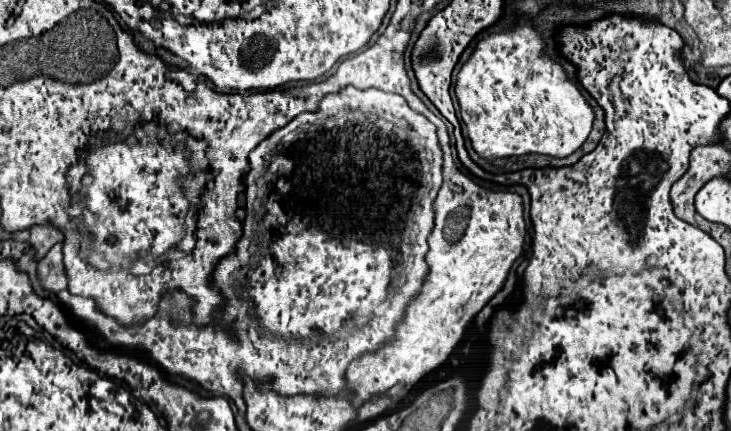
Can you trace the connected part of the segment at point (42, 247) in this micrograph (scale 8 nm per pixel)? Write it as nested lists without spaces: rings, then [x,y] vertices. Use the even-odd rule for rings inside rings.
[[[42,226],[42,228],[32,228],[30,230],[30,246],[36,252],[36,258],[40,260],[54,244],[62,242],[62,234],[54,226]]]

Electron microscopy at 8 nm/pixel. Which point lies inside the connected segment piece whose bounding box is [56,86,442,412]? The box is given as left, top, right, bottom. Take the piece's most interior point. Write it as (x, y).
(338, 166)

